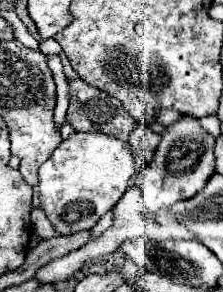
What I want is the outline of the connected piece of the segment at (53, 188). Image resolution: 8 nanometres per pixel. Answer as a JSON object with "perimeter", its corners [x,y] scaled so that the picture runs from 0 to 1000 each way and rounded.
{"perimeter":[[[332,449],[179,572],[179,716],[269,805],[413,784],[448,736],[502,716],[574,647],[574,613],[610,586],[601,565],[601,531],[574,490],[475,455]]]}

